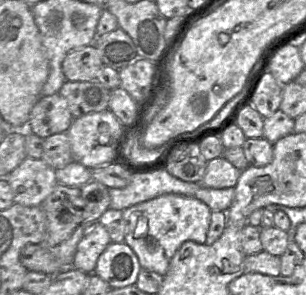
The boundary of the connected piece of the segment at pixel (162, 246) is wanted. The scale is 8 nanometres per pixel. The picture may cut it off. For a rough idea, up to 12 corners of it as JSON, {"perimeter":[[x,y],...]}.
{"perimeter":[[164,194],[123,210],[124,242],[164,276],[185,241],[205,244],[211,208]]}

